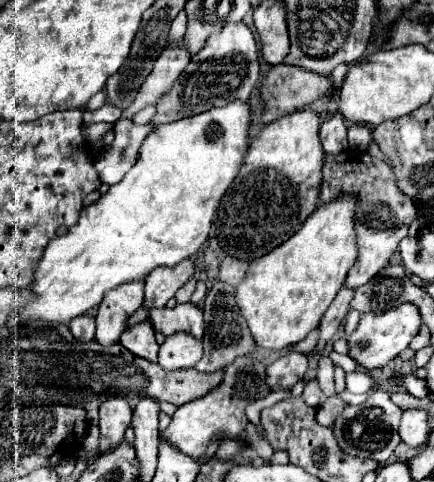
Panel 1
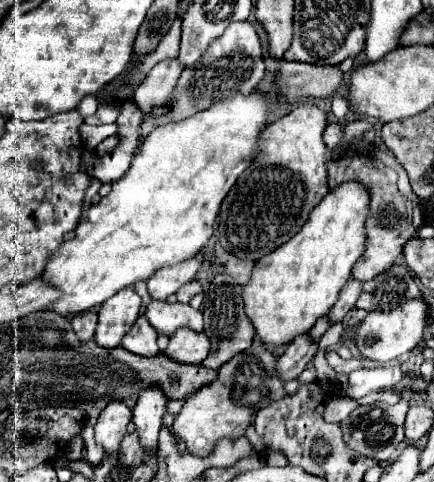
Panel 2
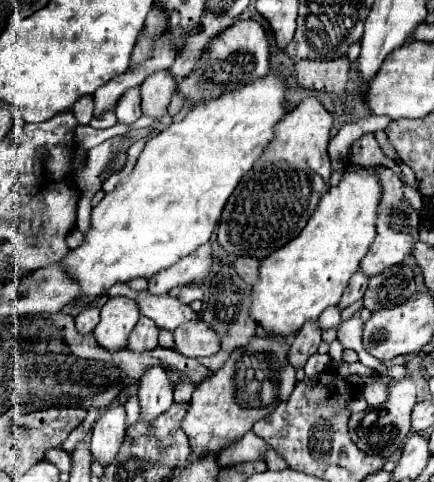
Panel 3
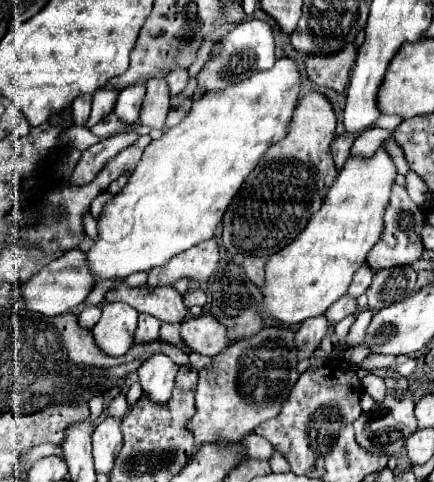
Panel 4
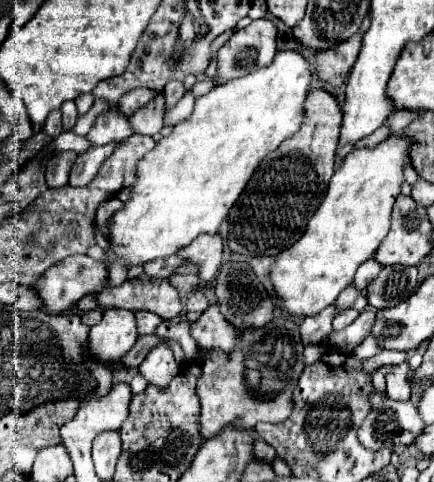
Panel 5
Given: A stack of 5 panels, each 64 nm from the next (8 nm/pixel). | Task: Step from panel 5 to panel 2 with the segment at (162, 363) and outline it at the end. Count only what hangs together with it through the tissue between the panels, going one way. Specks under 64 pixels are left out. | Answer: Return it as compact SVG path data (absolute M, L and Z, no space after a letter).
M158 384L146 386L138 396L132 420L146 452L154 452L158 448L158 432L162 428L162 416L166 414L166 406L168 398Z

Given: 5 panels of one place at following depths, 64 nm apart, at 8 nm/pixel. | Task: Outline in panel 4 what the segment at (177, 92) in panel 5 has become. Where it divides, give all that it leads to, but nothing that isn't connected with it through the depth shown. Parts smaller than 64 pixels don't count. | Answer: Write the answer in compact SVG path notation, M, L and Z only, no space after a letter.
M186 70L172 72L172 76L166 78L166 84L168 84L168 90L170 90L170 98L176 98L178 94L182 94L182 90L188 84L188 72Z

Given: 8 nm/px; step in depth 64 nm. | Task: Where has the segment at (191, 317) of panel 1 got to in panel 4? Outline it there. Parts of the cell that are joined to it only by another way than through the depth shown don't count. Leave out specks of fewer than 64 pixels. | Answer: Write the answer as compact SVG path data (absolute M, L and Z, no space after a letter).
M124 282L114 290L108 290L104 296L106 302L126 302L138 312L156 316L162 322L182 322L188 314L188 308L182 302L182 296L174 290L174 286L140 286L130 288Z

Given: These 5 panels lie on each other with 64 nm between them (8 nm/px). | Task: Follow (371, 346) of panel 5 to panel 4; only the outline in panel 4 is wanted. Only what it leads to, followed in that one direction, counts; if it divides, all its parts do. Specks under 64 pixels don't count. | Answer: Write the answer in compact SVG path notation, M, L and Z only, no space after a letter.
M354 346L354 348L350 348L350 350L344 352L344 360L352 362L352 364L362 362L366 356L368 356L368 348L366 346Z

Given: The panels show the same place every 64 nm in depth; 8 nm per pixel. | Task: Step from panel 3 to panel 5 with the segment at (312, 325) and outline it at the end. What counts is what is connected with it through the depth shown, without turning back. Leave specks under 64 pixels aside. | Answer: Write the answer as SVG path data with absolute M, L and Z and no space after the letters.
M330 304L328 308L324 308L324 312L318 312L316 316L306 316L300 324L300 334L302 334L302 342L310 344L310 342L322 342L328 338L330 330L332 330L332 320L336 316L336 304Z

